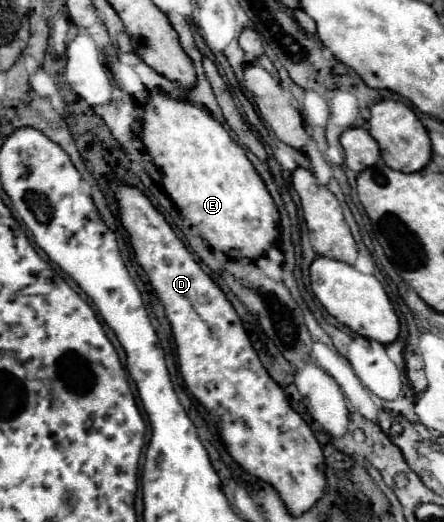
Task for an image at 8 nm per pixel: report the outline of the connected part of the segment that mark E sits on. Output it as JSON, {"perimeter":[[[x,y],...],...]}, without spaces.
{"perimeter":[[[163,91],[147,95],[141,103],[139,137],[163,175],[165,193],[173,199],[192,233],[234,259],[253,261],[275,243],[279,211],[263,179],[245,151],[205,109],[173,99]]]}

